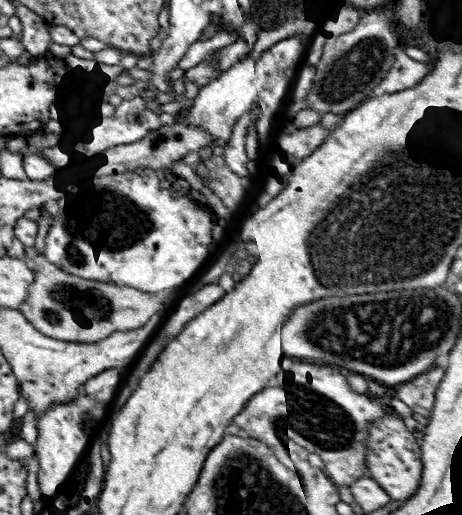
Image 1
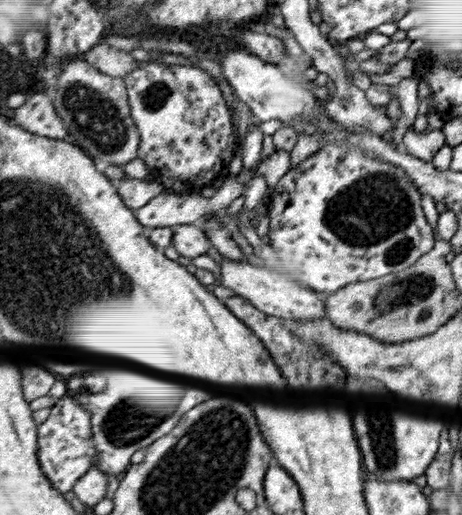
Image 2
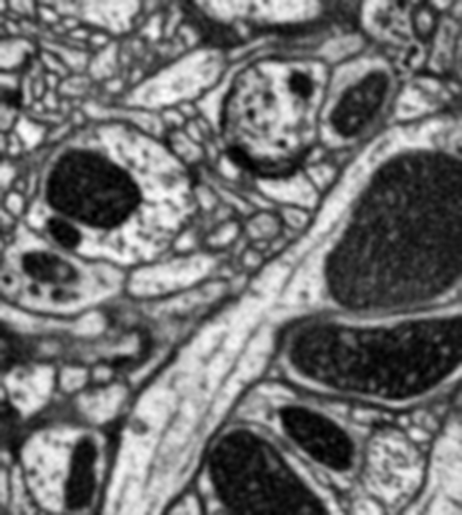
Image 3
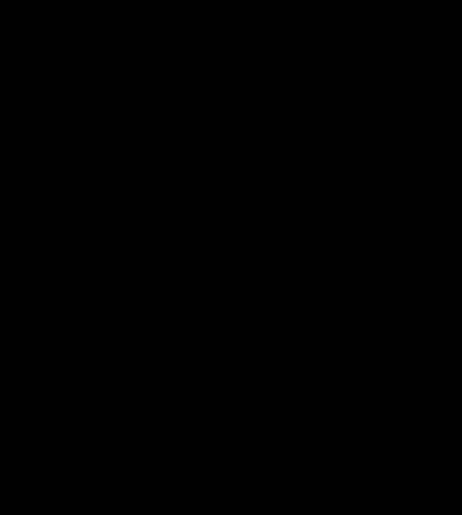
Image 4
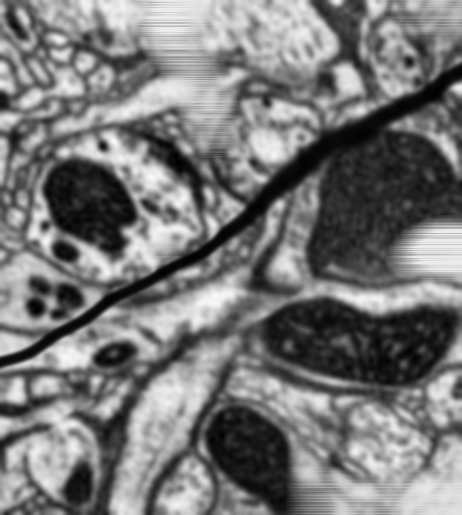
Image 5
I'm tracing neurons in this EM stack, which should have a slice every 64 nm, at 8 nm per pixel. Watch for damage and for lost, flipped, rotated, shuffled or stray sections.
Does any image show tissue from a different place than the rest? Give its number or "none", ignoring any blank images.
none

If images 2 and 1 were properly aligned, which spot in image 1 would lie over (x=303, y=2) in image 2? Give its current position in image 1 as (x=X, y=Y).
(x=177, y=20)

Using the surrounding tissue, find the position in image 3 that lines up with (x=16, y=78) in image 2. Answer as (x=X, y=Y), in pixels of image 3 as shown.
(x=443, y=61)

